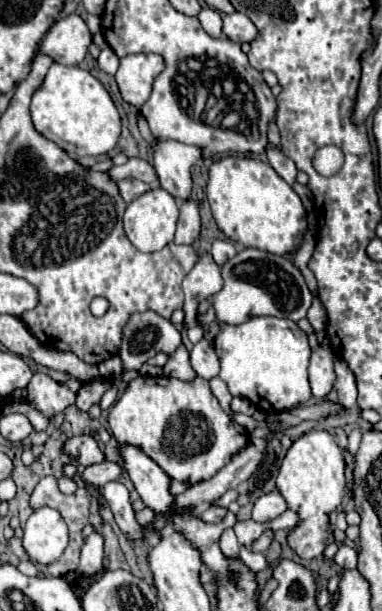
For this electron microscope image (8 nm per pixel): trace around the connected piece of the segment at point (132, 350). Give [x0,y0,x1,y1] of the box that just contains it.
[119,311,181,369]

